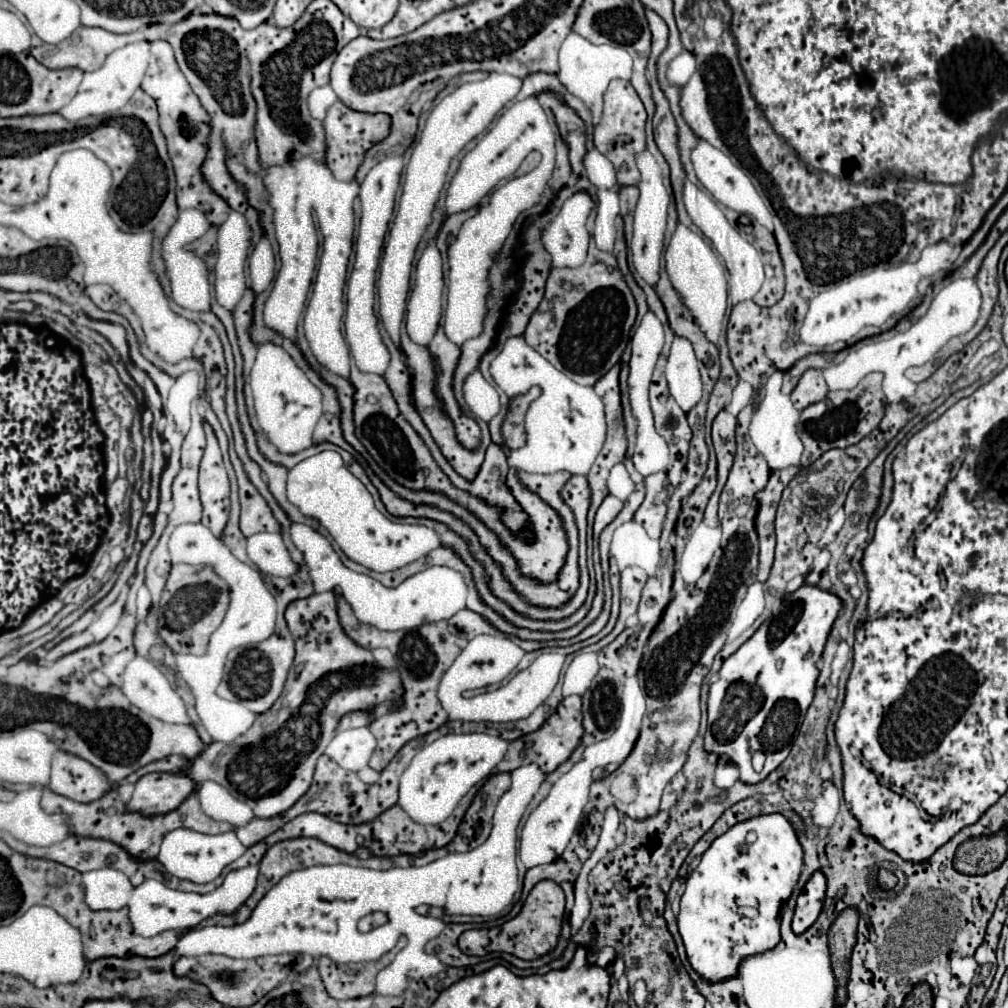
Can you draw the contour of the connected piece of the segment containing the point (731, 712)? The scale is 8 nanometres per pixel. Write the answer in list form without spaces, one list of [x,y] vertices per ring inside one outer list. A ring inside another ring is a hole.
[[[803,585],[785,597],[779,611],[763,621],[755,635],[723,661],[719,679],[709,689],[709,727],[703,747],[717,757],[727,755],[729,763],[739,767],[743,783],[755,785],[763,781],[787,759],[793,735],[815,693],[819,675],[815,663],[823,653],[839,611],[841,601],[833,593]],[[757,751],[763,751],[767,757],[761,773],[755,773],[751,767]]]

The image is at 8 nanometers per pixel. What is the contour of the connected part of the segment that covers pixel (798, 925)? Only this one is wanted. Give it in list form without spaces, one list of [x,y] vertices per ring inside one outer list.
[[[815,871],[797,899],[797,907],[795,907],[795,915],[793,915],[793,933],[795,935],[801,935],[815,923],[815,919],[819,917],[821,907],[823,907],[823,897],[825,897],[825,877],[823,877],[823,873]]]

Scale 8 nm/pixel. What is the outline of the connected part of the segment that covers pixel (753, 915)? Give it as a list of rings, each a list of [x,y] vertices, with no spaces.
[[[779,813],[759,815],[743,821],[713,841],[707,853],[703,853],[699,867],[693,869],[687,877],[687,887],[681,897],[681,911],[677,915],[687,959],[699,977],[709,983],[721,983],[725,979],[737,977],[737,969],[743,959],[755,953],[765,953],[781,941],[781,907],[783,901],[791,897],[801,869],[803,849],[797,841],[793,825]]]

